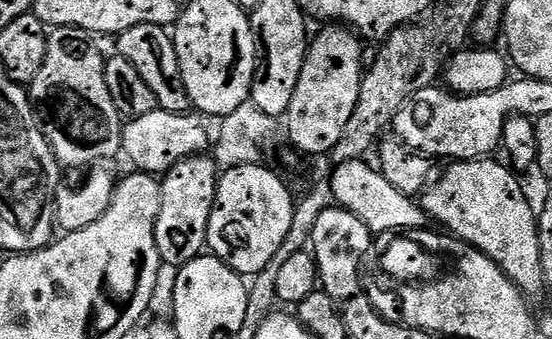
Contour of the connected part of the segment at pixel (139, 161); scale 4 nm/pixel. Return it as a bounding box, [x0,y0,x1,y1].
[122,108,209,175]

